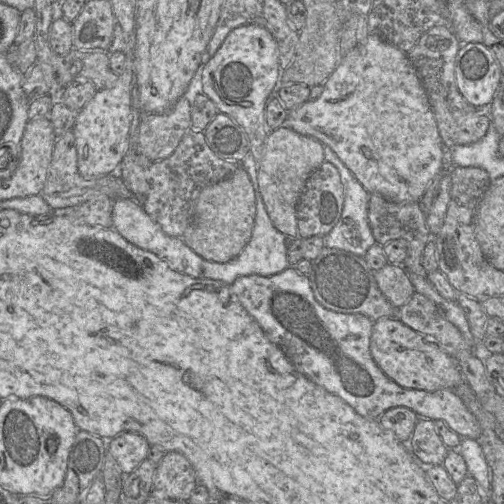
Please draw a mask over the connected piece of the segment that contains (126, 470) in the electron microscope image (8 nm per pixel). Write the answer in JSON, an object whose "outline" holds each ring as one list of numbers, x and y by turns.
{"outline":[[124,432,107,441,107,452,114,457,124,475,129,475,147,458,149,448,147,440,135,432]]}

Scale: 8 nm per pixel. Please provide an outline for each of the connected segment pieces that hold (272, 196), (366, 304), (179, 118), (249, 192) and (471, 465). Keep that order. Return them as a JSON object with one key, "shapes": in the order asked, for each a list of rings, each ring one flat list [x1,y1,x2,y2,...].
{"shapes":[[[286,126,268,134,264,154,258,164,258,184,272,224,286,236,298,237,297,204,307,178,325,161,323,147,319,140]],[[324,246,311,264,310,286,315,299,323,307,345,314,363,314,372,321,397,317,398,309,380,291,374,278,375,271,368,266,364,257]],[[184,95,170,110,142,116,138,145,141,152,151,161,166,159,176,150,191,127,191,95]],[[241,166,228,177,204,186,194,205,192,220,183,236,186,245,202,258,228,262,251,238,256,218,256,197,250,177]],[[462,438,460,454,465,460,468,475,472,476,488,498,491,490,491,470,477,440]]]}

